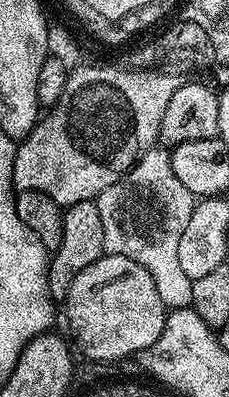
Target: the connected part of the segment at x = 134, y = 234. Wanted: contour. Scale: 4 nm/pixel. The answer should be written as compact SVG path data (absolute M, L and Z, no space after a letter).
M160 146L152 147L147 150L142 157L136 162L135 166L127 171L118 181L106 188L105 192L102 192L97 199L95 199L96 207L98 208L99 215L102 221L102 232L103 232L103 246L105 253L110 255L126 256L127 259L134 260L135 263L140 263L154 278L155 288L158 290L158 294L162 298L162 302L167 309L176 309L178 307L192 306L193 300L193 281L186 276L179 263L179 243L180 239L190 221L193 214L194 207L196 205L196 197L190 193L188 188L183 187L182 180L178 179L178 176L174 173L173 162L171 153Z

